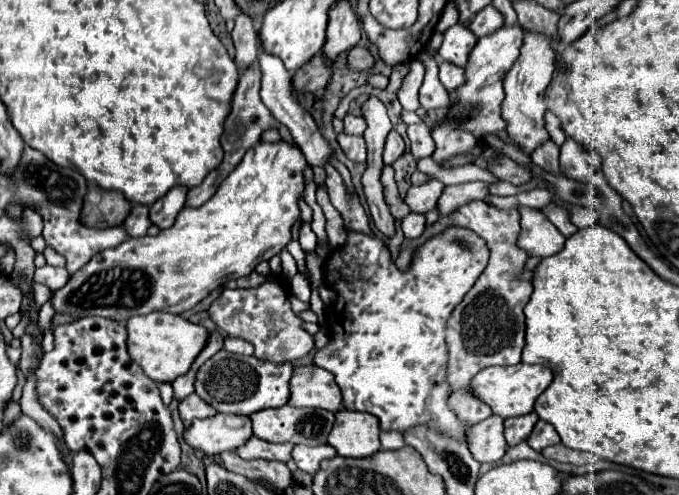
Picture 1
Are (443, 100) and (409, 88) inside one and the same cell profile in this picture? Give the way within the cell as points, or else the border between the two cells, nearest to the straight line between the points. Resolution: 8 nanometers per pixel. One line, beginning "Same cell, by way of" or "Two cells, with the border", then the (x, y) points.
Two cells, with the border (418, 58), (423, 62), (426, 69), (424, 81), (421, 85), (421, 88), (419, 89), (418, 94), (420, 108)

